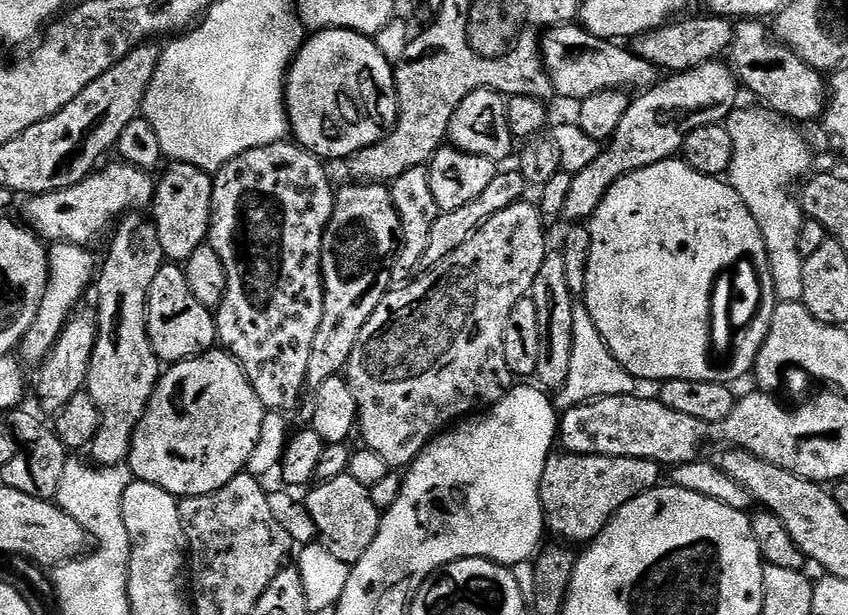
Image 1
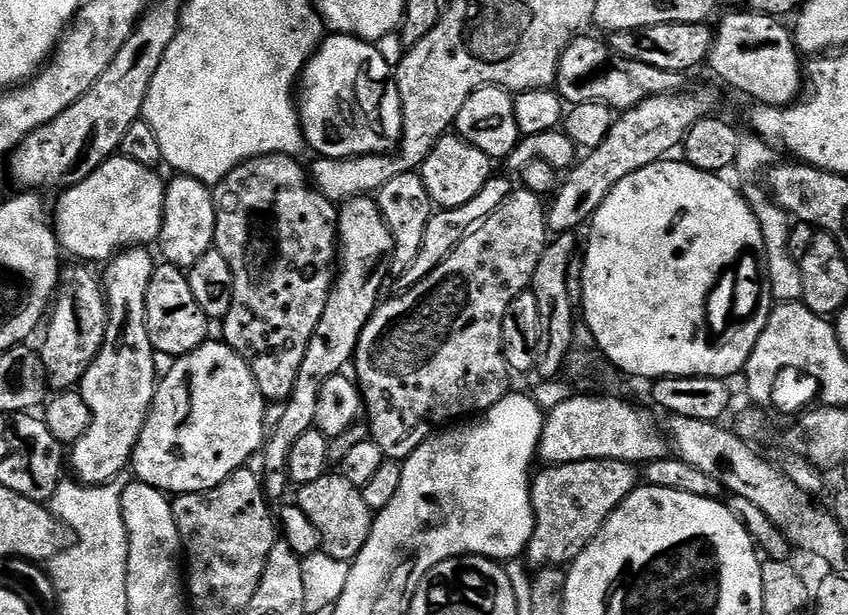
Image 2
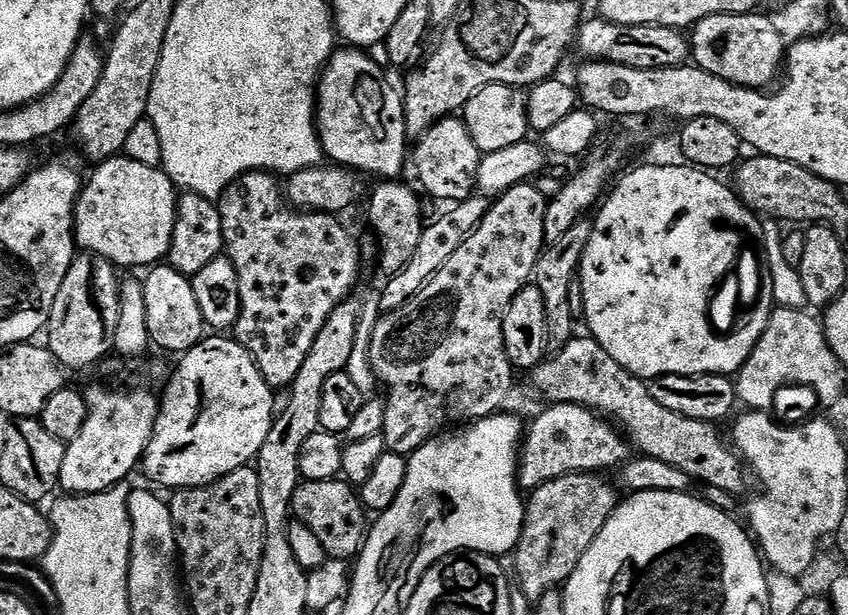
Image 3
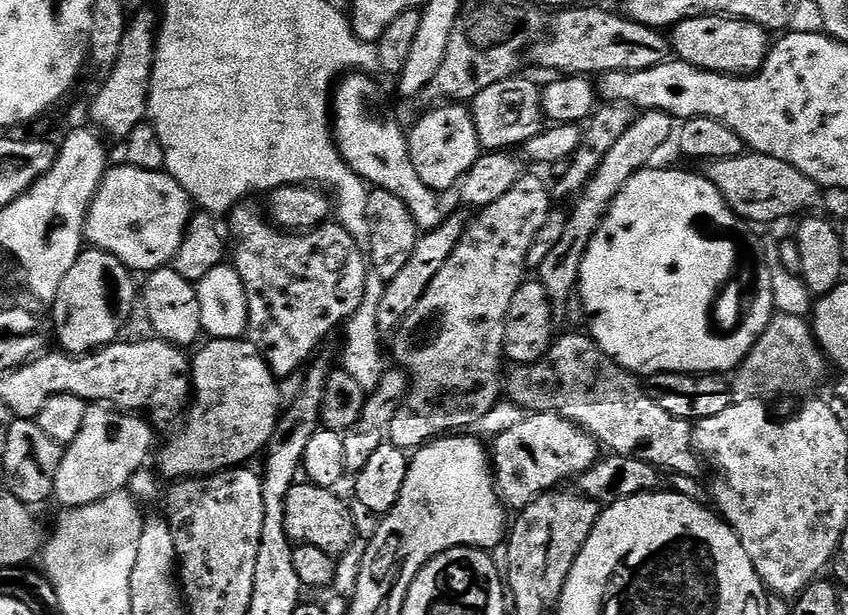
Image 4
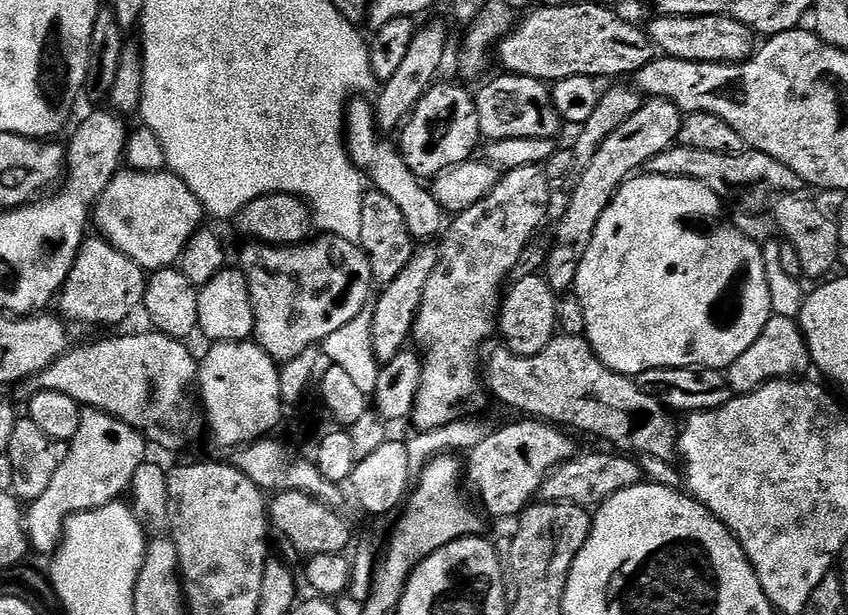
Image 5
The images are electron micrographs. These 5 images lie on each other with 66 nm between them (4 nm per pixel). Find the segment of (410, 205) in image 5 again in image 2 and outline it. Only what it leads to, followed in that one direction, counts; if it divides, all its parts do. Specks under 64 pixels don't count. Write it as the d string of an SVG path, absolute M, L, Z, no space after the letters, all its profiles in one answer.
M328 34L321 39L317 49L313 52L304 68L304 74L298 81L298 111L300 114L300 131L304 134L305 145L316 151L317 157L326 160L350 160L353 156L382 156L391 153L399 145L402 134L402 102L398 94L398 86L394 79L394 68L388 60L379 52L375 43L359 40L357 36L341 36L339 34Z

